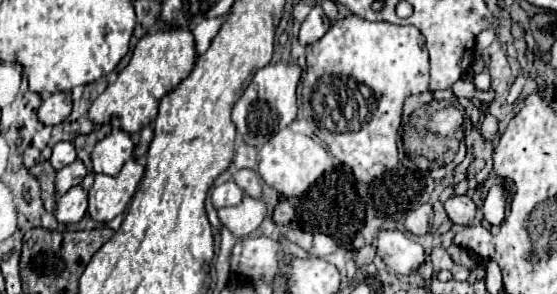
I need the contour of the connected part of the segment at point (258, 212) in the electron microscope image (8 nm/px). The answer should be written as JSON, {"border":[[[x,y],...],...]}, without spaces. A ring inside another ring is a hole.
{"border":[[[243,197],[243,201],[235,207],[223,207],[217,211],[221,223],[235,235],[235,237],[247,237],[251,235],[255,229],[259,229],[259,225],[263,223],[265,215],[267,215],[267,205],[259,199],[253,197]]]}

